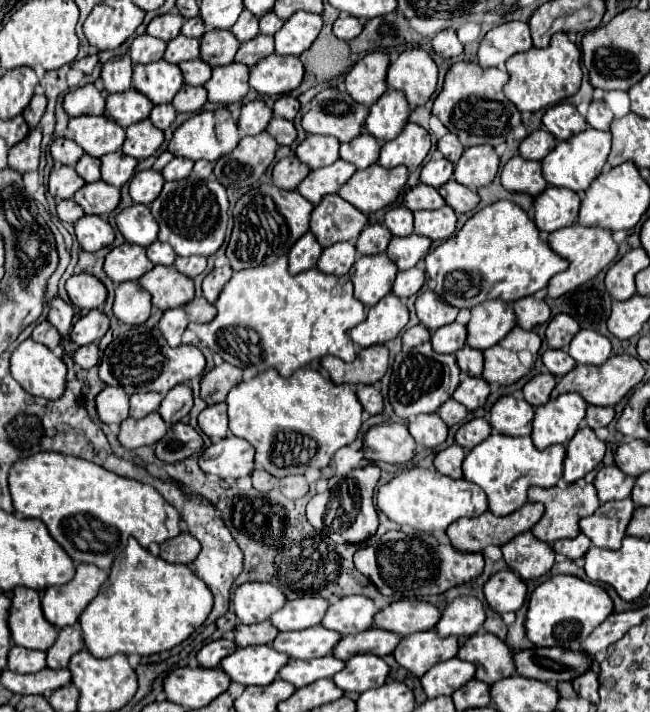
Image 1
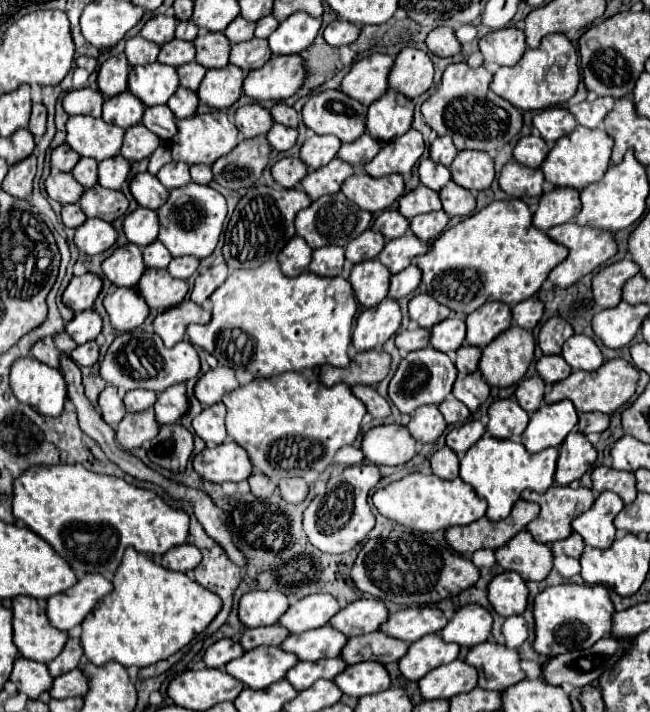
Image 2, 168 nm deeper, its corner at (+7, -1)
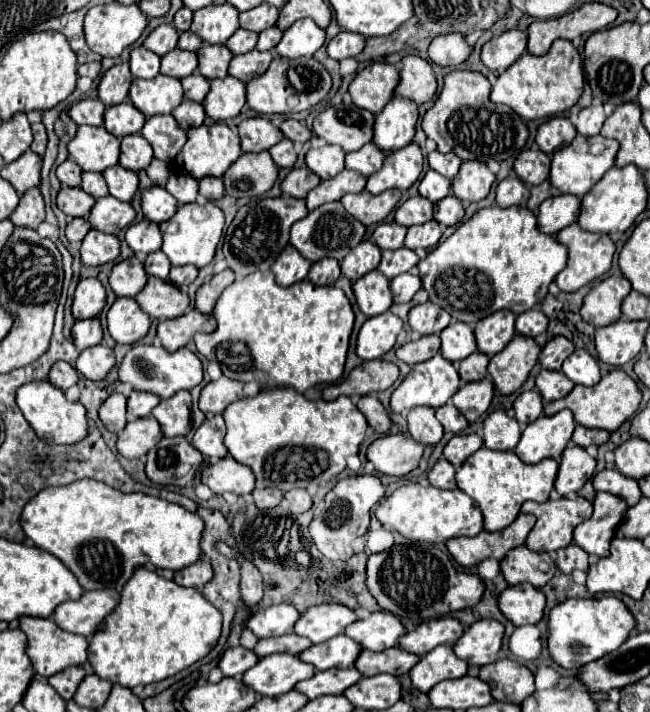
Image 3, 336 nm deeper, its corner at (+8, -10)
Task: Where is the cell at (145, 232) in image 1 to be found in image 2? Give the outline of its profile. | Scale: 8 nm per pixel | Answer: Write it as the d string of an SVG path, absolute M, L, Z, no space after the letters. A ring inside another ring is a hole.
M137 208L123 220L123 230L129 242L145 248L157 240L159 234L159 218L157 212L147 208Z

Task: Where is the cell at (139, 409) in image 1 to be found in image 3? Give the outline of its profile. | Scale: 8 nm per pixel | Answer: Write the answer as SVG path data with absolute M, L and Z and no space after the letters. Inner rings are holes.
M132 391L132 395L128 397L128 415L130 415L130 419L146 417L146 415L152 413L152 409L154 409L158 403L160 403L160 397L156 397L156 395Z

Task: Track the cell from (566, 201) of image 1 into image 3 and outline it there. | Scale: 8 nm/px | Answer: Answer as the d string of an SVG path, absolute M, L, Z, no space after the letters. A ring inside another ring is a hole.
M554 195L540 205L538 229L556 235L560 229L572 225L580 213L580 199L574 195Z

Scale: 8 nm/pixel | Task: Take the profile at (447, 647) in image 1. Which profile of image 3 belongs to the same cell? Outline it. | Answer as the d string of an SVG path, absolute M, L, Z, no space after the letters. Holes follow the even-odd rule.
M450 645L436 647L436 651L428 651L428 655L422 655L420 661L412 667L410 679L416 689L422 693L428 693L436 683L444 679L454 679L466 675L468 665L458 659Z

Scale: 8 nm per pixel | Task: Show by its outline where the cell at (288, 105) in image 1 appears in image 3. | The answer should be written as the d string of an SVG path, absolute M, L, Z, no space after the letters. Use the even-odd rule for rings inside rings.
M286 119L286 121L282 121L282 125L280 125L280 131L284 133L284 137L288 137L290 141L294 141L294 143L306 143L308 139L310 139L310 129L308 127L304 127L300 121L296 121L296 119Z

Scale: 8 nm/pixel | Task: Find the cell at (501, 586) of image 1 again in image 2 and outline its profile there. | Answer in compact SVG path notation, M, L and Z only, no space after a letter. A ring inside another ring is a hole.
M503 572L489 584L489 602L501 616L523 614L529 604L529 590L517 572Z

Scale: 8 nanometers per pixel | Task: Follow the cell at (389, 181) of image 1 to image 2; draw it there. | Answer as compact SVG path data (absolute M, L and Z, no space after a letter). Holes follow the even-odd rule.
M353 174L349 180L345 180L341 192L361 210L383 212L403 194L403 176L391 174L371 178L369 174Z

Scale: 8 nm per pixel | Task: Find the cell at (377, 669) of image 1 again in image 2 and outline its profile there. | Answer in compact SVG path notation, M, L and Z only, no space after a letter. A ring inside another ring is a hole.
M361 662L353 664L345 670L345 674L339 674L335 678L335 684L343 690L347 696L367 696L373 692L383 692L391 686L389 672L379 662Z

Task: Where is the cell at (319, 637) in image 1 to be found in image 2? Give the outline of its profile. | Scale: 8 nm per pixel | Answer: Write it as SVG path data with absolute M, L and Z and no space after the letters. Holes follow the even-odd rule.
M321 626L317 630L291 634L281 648L297 654L301 660L321 660L321 658L337 658L347 644L347 636L331 626Z

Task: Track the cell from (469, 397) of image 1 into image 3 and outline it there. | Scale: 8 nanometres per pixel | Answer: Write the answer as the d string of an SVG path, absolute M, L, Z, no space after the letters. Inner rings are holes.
M484 377L480 381L466 383L464 387L460 387L452 397L452 403L470 423L474 423L490 407L492 395L494 395L494 385L490 377Z

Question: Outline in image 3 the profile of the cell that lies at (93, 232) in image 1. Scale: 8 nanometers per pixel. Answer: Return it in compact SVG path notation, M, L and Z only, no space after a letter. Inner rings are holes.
M92 229L82 241L80 255L82 255L82 263L88 267L98 267L108 261L114 261L120 255L118 237Z

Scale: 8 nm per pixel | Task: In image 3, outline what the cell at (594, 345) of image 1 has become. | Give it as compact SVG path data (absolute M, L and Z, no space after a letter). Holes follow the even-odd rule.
M576 349L562 365L564 375L578 385L596 385L600 381L600 367L586 349Z

